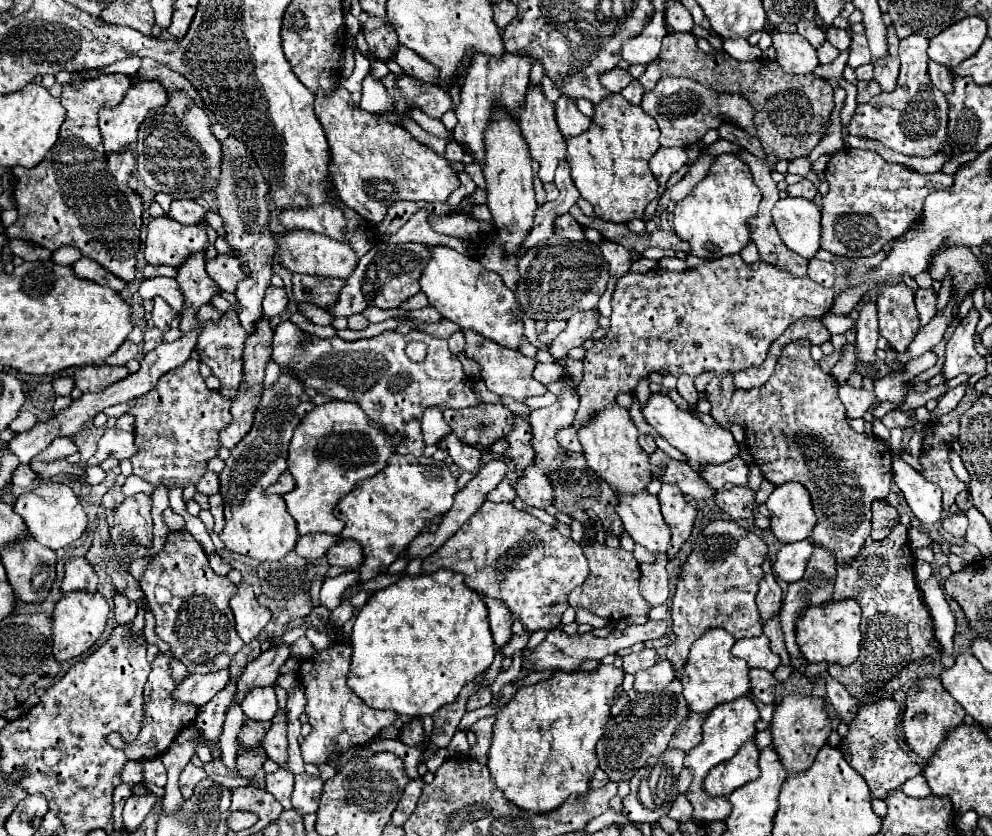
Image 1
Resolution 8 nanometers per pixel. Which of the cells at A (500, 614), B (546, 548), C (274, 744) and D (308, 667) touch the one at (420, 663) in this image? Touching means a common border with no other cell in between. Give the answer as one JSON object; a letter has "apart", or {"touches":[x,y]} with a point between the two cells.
{"A":{"touches":[489,623]},"B":{"touches":[457,574]},"C":"apart","D":{"touches":[356,692]}}

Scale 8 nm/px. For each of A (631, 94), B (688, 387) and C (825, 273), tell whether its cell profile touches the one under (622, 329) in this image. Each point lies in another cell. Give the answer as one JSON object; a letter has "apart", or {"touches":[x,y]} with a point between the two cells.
{"A":"apart","B":{"touches":[686,374]},"C":{"touches":[818,283]}}

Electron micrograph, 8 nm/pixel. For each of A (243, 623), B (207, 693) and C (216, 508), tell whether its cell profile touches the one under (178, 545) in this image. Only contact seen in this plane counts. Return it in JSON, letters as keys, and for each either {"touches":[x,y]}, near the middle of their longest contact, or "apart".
{"A":{"touches":[234,618]},"B":{"touches":[208,672]},"C":"apart"}

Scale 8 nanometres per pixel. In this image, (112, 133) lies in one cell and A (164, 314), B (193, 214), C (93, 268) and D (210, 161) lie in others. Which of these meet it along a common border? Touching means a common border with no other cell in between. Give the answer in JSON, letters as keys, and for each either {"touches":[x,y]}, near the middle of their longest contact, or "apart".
{"A":"apart","B":"apart","C":"apart","D":{"touches":[149,111]}}

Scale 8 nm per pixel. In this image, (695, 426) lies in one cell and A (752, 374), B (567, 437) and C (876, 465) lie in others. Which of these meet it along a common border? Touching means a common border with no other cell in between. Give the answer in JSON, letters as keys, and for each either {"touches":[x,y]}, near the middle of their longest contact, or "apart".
{"A":"apart","B":"apart","C":{"touches":[729,426]}}

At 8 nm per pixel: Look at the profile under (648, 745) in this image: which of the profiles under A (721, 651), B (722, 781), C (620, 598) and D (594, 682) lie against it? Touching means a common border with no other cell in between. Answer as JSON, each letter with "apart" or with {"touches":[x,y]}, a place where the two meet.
{"A":{"touches":[684,696]},"B":"apart","C":"apart","D":{"touches":[601,738]}}

